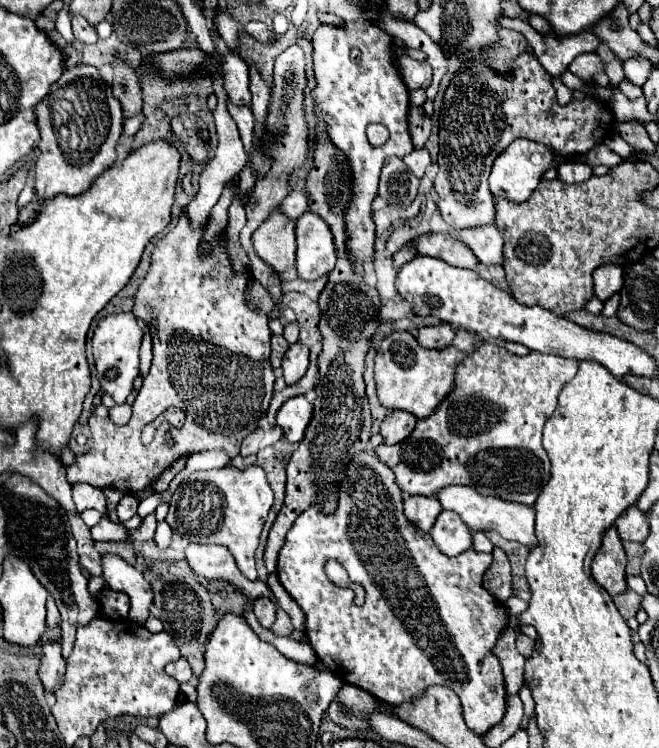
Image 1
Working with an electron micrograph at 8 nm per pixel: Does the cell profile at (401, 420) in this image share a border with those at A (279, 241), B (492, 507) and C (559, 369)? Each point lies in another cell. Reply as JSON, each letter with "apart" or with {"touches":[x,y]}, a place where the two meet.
{"A":"apart","B":"apart","C":{"touches":[403,439]}}

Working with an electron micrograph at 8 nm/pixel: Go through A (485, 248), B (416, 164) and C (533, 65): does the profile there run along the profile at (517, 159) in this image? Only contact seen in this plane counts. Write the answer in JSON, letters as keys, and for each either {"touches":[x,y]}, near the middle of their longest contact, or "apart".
{"A":"apart","B":"apart","C":{"touches":[507,147]}}

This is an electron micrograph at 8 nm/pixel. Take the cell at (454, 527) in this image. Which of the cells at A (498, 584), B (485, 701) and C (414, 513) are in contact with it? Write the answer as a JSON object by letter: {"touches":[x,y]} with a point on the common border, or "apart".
{"A":"apart","B":{"touches":[444,553]},"C":{"touches":[435,521]}}

